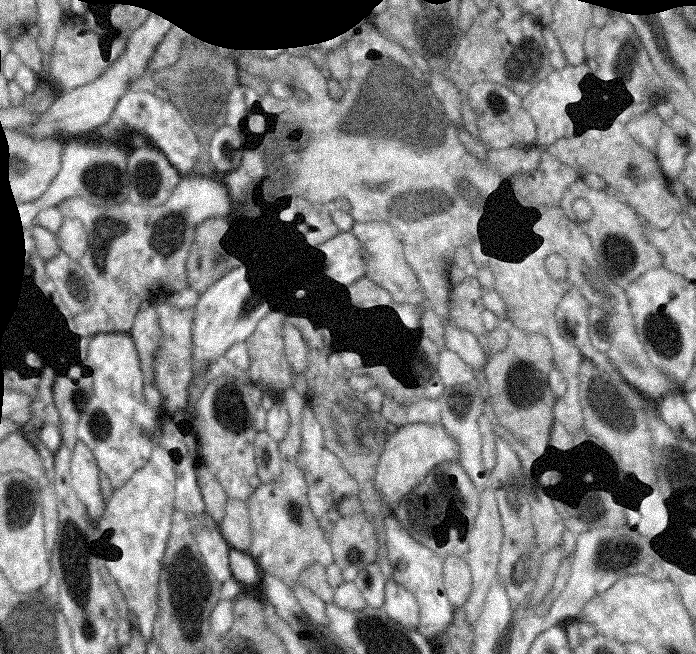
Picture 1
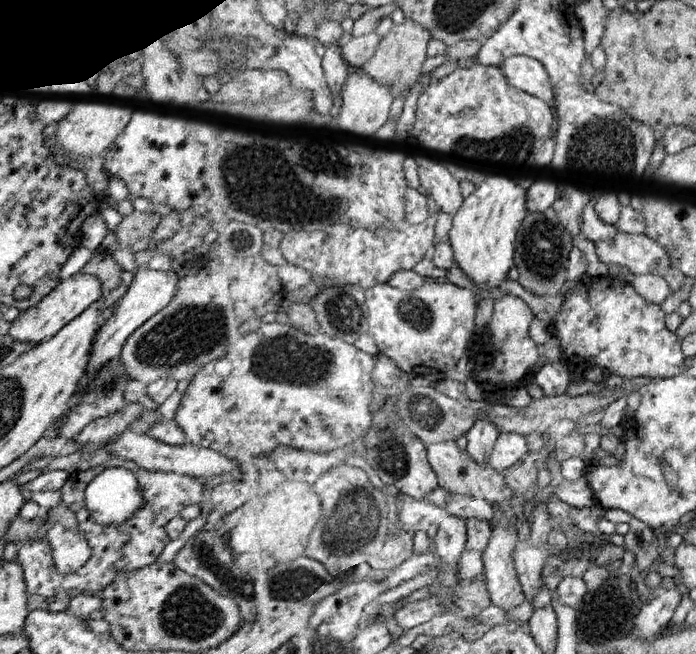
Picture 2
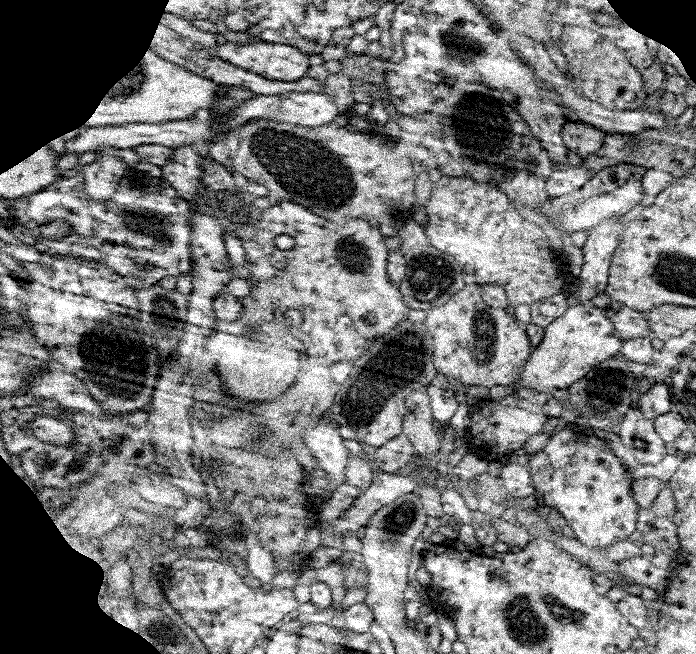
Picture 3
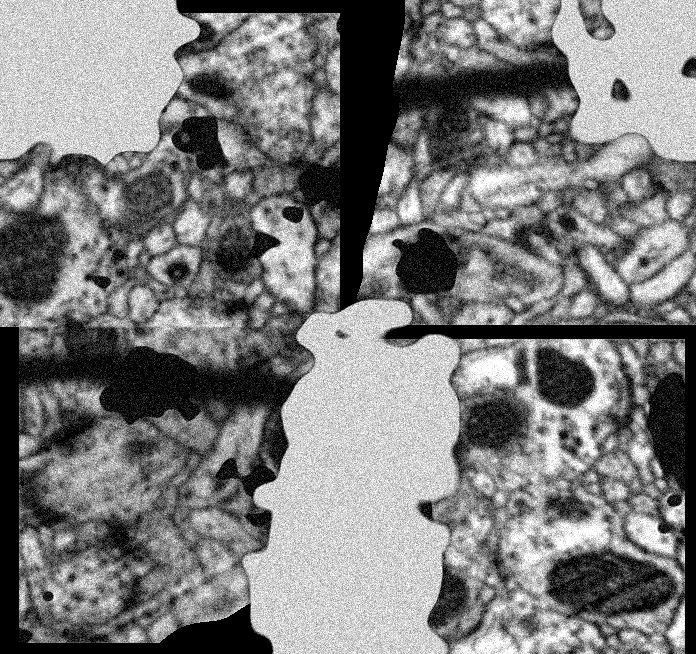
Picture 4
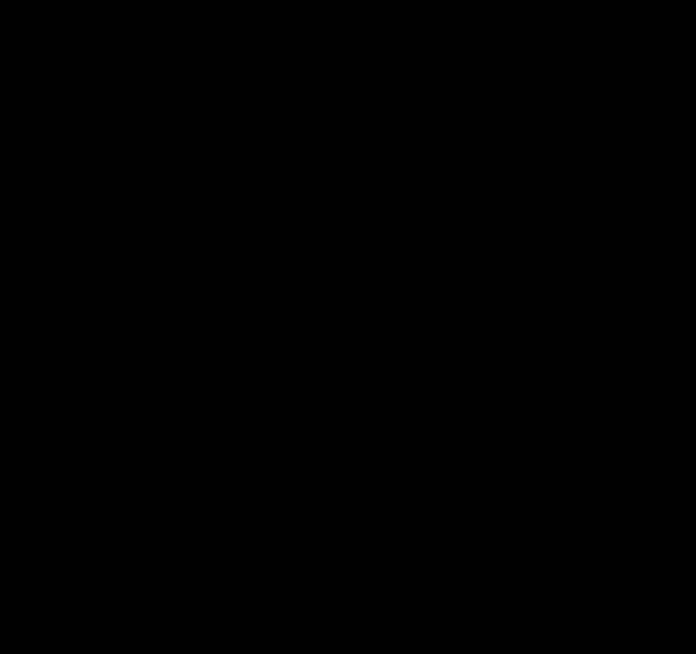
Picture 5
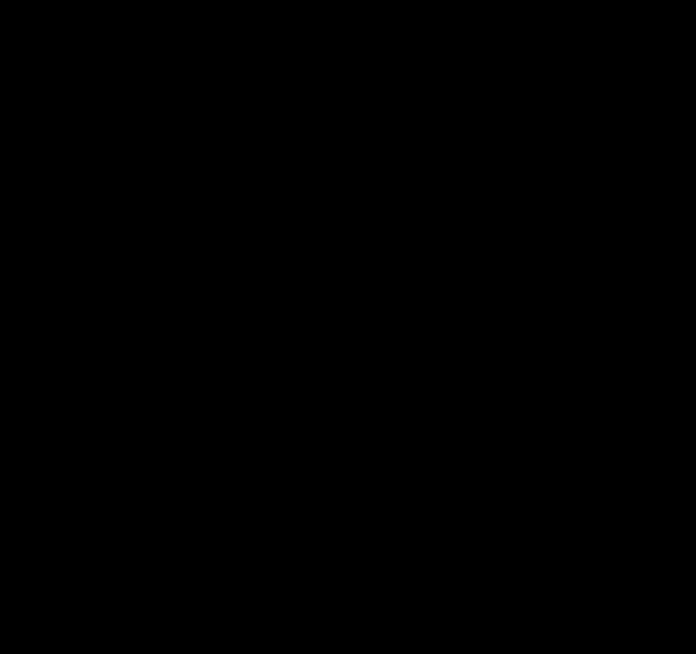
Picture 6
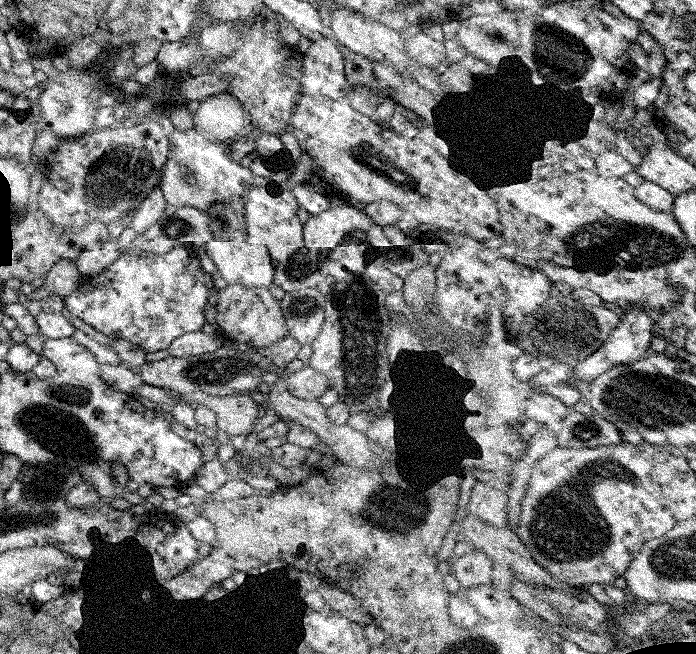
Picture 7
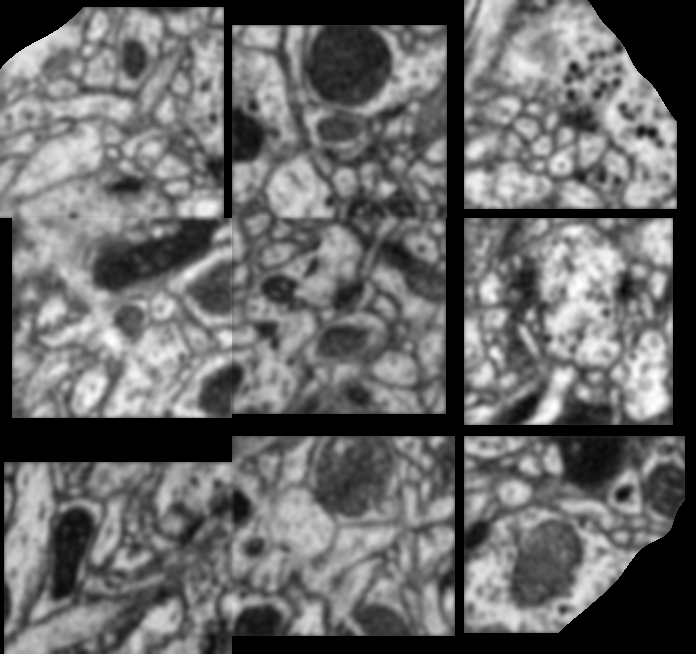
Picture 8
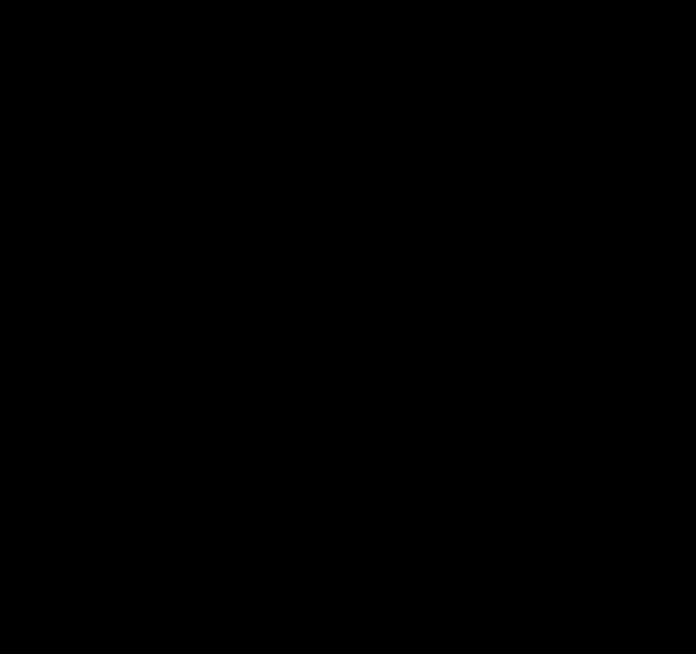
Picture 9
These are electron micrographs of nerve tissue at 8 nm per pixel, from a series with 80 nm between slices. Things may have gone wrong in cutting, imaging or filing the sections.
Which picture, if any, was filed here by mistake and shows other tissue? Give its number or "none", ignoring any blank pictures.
1

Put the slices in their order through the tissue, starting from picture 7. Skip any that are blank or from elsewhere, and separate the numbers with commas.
7, 4, 3, 2, 8

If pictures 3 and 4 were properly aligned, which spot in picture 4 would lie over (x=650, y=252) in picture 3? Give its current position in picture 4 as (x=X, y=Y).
(x=285, y=105)

